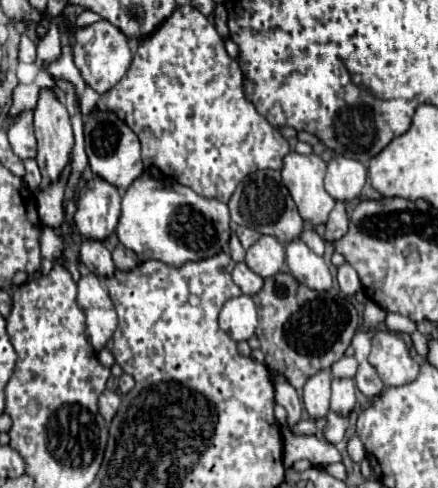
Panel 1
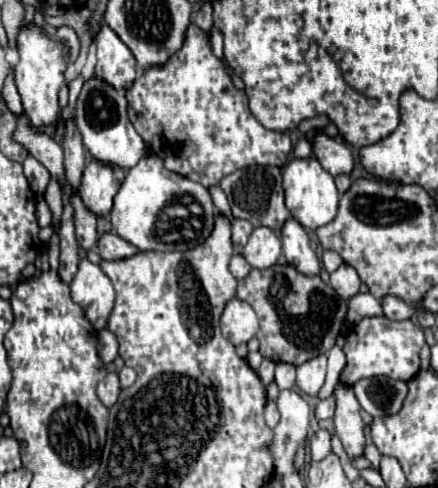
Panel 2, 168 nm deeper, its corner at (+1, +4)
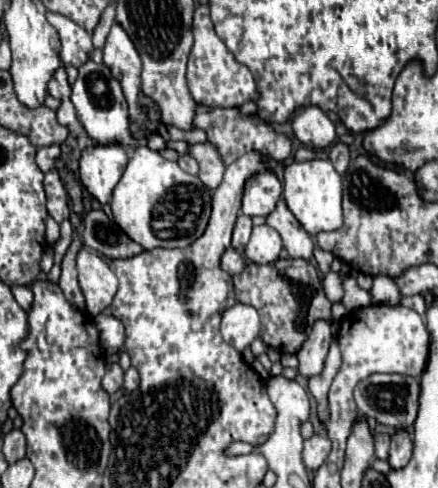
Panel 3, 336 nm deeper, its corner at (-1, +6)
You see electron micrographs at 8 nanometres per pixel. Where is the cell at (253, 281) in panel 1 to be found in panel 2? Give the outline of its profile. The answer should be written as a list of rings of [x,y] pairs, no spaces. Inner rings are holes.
[[[235,255],[233,259],[231,259],[231,263],[229,263],[229,271],[233,273],[233,277],[235,279],[245,279],[249,273],[251,273],[251,265],[241,257],[241,255]]]

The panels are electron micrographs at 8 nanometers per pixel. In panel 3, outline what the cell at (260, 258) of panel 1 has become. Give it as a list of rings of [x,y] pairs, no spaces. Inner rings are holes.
[[[269,225],[253,227],[251,239],[245,245],[245,257],[253,263],[273,263],[279,259],[283,249],[279,233]]]

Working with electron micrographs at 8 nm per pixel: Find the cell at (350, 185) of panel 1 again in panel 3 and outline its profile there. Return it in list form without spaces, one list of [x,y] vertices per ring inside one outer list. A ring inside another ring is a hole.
[[[315,105],[299,109],[291,119],[291,127],[293,127],[295,137],[305,147],[313,147],[315,151],[325,149],[335,143],[335,125]]]

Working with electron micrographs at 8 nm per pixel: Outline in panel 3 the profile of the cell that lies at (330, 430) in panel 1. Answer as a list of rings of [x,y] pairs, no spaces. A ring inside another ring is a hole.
[[[313,435],[309,439],[305,439],[305,447],[303,447],[303,463],[307,469],[317,471],[325,461],[327,455],[331,451],[329,439],[321,437],[321,435]]]

